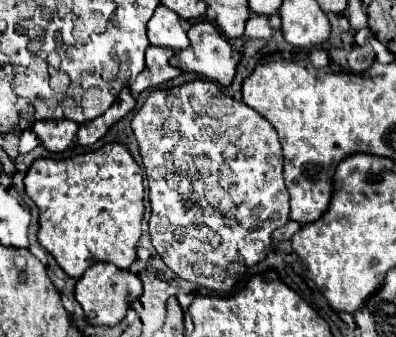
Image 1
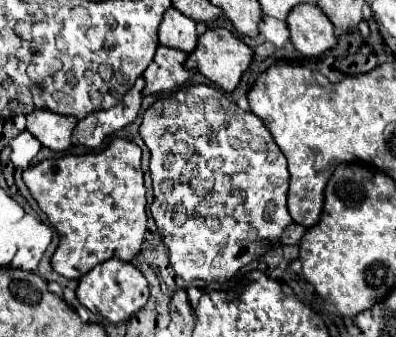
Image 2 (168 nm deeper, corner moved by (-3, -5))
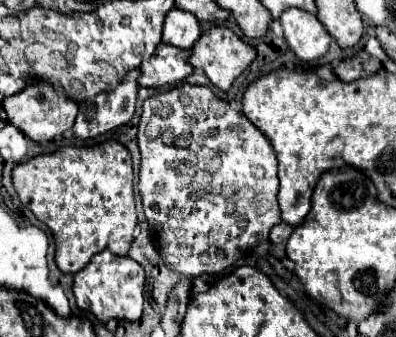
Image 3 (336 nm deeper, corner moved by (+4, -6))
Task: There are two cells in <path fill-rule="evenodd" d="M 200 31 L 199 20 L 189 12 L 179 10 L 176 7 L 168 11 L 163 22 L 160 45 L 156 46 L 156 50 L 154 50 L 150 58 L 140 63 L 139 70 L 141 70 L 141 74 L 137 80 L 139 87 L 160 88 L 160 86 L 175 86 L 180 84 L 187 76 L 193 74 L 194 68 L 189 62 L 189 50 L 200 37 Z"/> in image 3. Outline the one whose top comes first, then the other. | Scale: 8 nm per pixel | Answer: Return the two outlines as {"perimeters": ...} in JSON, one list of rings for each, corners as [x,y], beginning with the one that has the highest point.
{"perimeters":[[[[172,8],[163,22],[161,43],[190,50],[201,35],[199,20],[189,12]]],[[[160,43],[150,58],[140,63],[139,87],[175,86],[194,72],[189,62],[190,52],[167,43]]]]}

